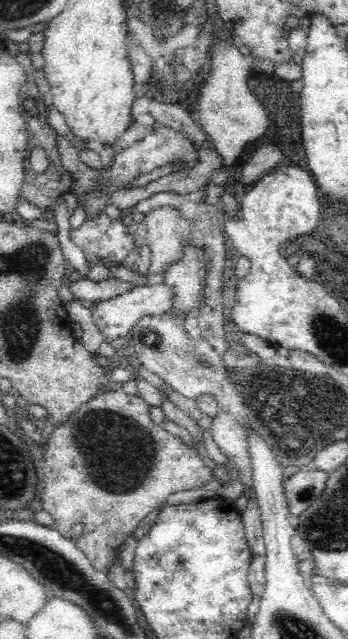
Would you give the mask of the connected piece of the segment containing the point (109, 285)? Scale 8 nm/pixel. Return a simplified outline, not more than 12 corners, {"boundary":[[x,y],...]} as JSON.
{"boundary":[[117,278],[72,282],[80,302],[96,303],[129,292]]}

